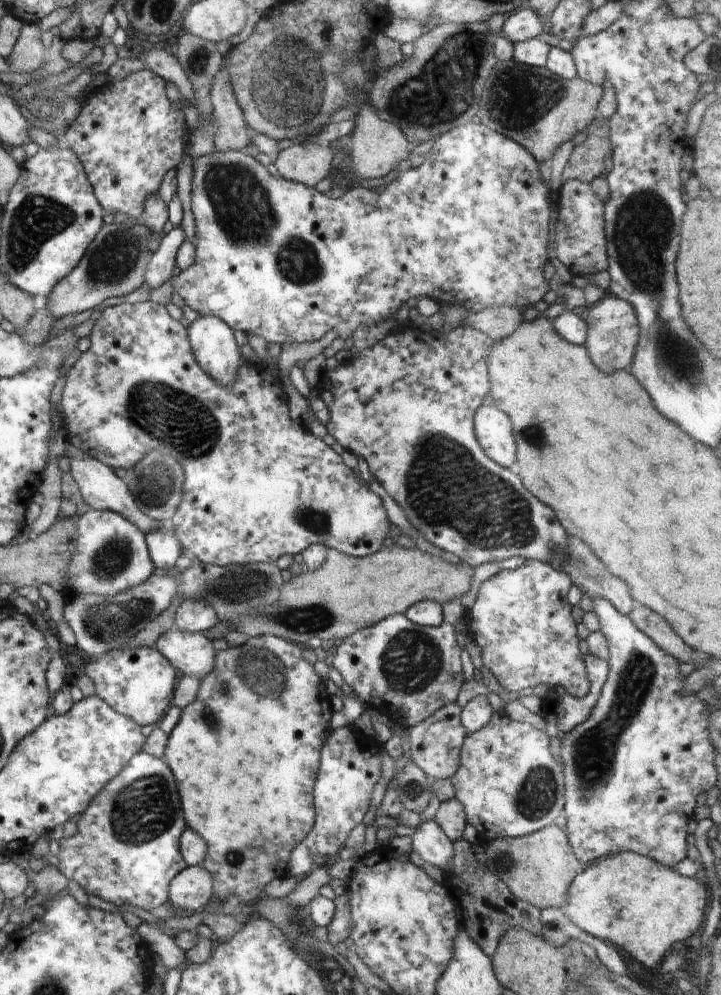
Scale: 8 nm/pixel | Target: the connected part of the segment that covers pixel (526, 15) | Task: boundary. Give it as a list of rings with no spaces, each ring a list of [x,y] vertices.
[[[528,6],[507,17],[500,33],[512,43],[539,38],[546,32],[546,24],[542,24],[538,12]]]

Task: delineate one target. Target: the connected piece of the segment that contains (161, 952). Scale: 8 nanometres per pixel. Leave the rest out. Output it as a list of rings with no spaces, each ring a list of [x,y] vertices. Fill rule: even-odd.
[[[145,923],[138,928],[138,932],[142,932],[142,938],[148,942],[154,953],[160,956],[167,971],[182,968],[187,963],[184,951],[156,925]]]

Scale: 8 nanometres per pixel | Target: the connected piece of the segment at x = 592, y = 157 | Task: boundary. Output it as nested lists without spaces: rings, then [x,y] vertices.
[[[598,116],[587,132],[588,138],[572,148],[568,164],[564,166],[563,182],[572,179],[590,183],[606,172],[606,156],[611,154],[610,122]]]

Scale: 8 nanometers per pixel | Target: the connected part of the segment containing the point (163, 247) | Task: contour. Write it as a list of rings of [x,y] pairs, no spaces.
[[[180,226],[172,228],[162,238],[158,250],[153,252],[150,260],[148,260],[146,272],[143,273],[143,284],[148,284],[151,289],[157,288],[173,276],[176,254],[178,253],[178,248],[184,242],[184,238],[185,233]]]

